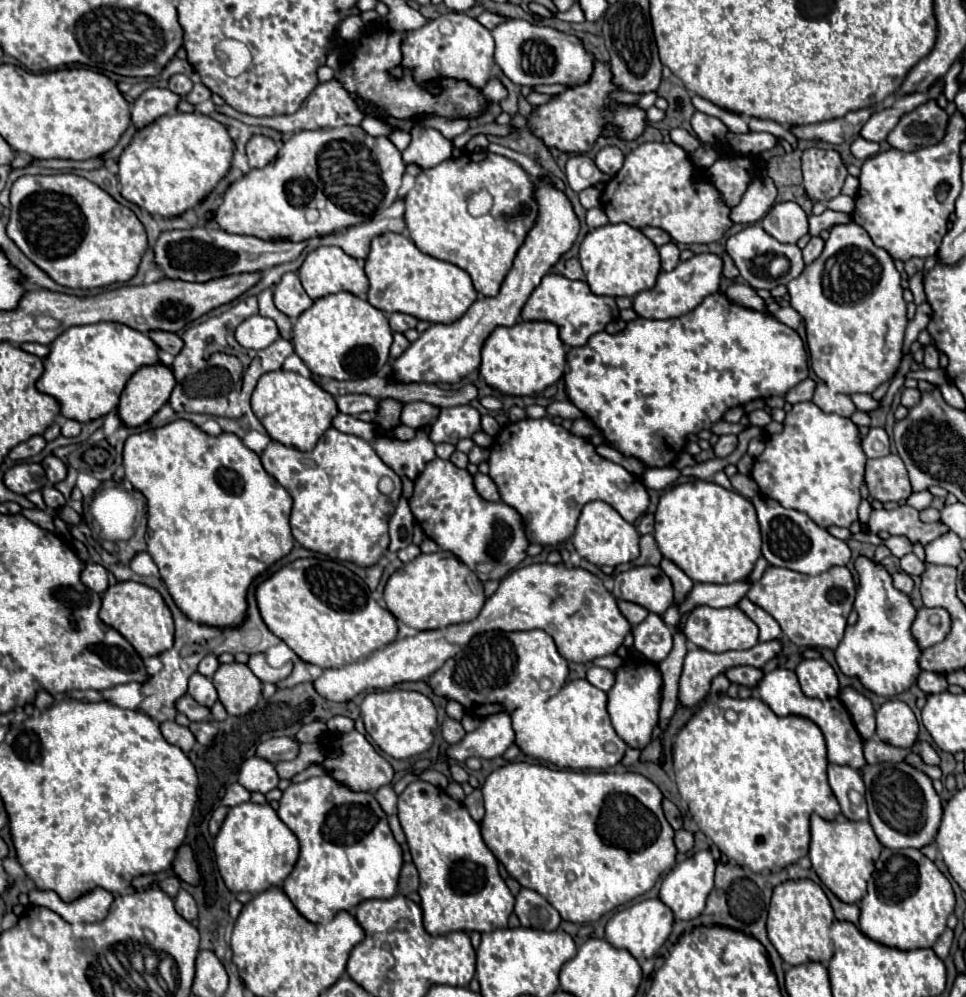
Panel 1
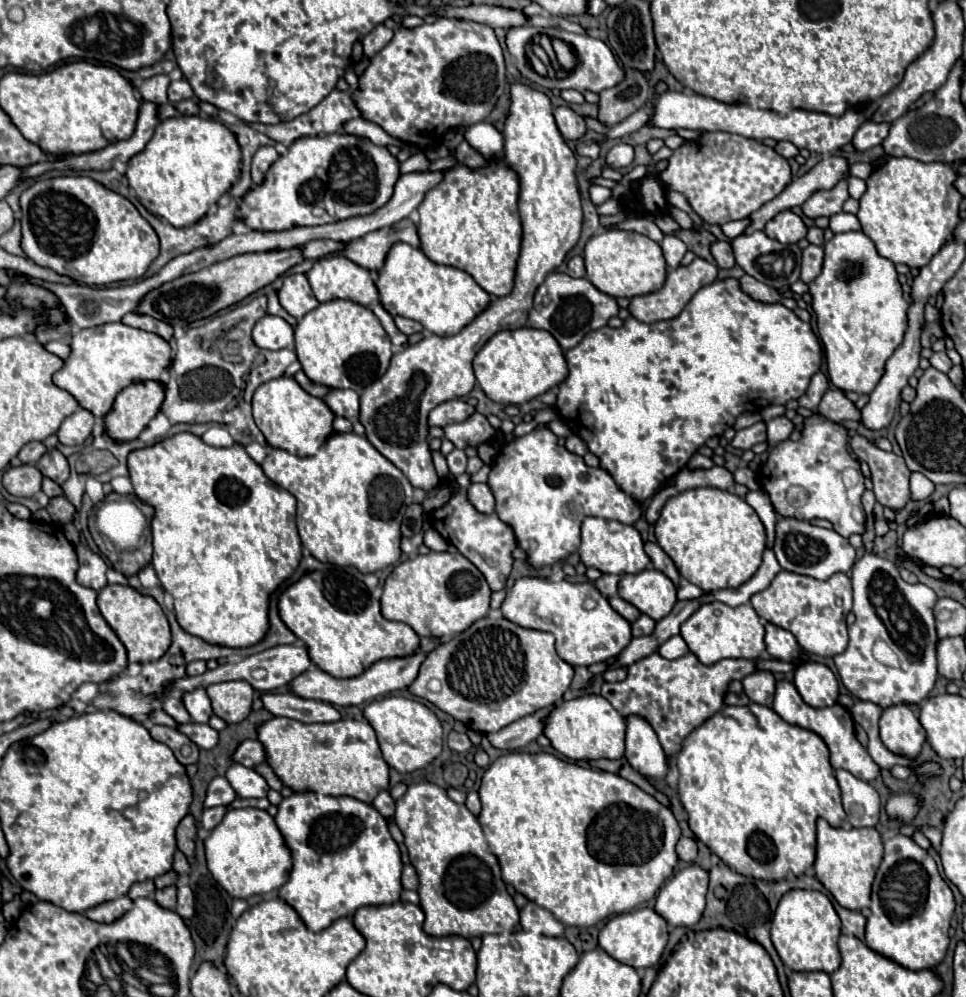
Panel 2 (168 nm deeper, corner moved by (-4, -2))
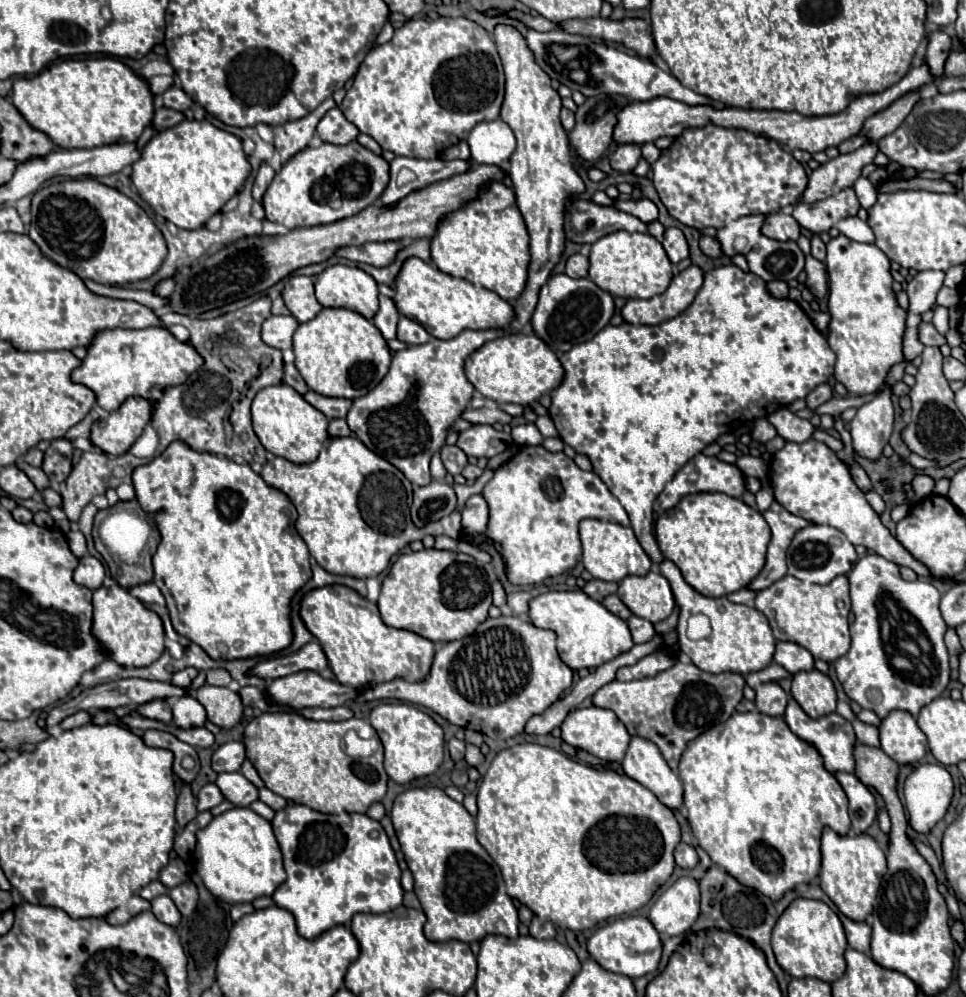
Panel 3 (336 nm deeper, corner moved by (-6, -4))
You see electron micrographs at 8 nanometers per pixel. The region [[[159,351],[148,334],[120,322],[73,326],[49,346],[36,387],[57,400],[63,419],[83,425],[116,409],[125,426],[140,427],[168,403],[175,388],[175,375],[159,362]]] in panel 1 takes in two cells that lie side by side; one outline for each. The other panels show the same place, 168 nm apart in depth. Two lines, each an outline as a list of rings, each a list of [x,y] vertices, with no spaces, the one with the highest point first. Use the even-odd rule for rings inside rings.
[[[103,321],[73,326],[62,332],[49,346],[36,387],[39,392],[57,400],[61,418],[83,425],[118,409],[121,393],[129,378],[142,366],[157,364],[159,351],[160,348],[148,334],[120,322]]]
[[[161,362],[139,368],[125,385],[116,409],[122,423],[133,429],[148,422],[168,403],[175,384],[172,369]]]

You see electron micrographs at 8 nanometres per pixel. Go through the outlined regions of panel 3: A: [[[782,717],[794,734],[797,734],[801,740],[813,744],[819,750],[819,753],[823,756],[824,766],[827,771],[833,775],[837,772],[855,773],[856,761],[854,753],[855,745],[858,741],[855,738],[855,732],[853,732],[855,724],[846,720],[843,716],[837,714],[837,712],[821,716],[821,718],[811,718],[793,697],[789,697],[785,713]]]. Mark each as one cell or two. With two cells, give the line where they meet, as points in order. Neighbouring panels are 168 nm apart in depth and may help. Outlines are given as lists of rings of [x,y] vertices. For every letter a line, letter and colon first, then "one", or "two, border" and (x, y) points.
A: one

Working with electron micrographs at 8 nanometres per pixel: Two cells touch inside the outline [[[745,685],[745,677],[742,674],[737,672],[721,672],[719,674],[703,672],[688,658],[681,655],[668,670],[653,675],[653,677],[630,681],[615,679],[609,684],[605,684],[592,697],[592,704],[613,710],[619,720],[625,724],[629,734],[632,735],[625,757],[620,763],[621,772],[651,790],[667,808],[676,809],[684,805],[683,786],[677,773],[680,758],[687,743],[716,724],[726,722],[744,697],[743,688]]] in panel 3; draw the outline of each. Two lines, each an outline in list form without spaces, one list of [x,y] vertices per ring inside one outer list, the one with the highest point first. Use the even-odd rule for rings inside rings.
[[[681,655],[668,670],[653,677],[630,681],[615,679],[605,684],[592,697],[592,704],[613,710],[629,734],[656,744],[673,773],[677,774],[687,743],[716,724],[726,722],[744,697],[745,685],[742,674],[703,672]]]
[[[632,736],[620,765],[622,773],[651,790],[667,808],[683,807],[681,779],[673,773],[656,744],[642,736]]]

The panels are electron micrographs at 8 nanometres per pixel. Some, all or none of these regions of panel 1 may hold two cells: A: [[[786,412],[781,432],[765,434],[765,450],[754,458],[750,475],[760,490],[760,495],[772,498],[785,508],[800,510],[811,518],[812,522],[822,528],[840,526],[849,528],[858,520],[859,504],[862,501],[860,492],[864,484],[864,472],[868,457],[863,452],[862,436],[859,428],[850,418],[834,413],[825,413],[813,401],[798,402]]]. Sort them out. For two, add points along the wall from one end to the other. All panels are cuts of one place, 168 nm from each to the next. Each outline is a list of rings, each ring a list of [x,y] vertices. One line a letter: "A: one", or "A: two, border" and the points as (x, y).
A: one

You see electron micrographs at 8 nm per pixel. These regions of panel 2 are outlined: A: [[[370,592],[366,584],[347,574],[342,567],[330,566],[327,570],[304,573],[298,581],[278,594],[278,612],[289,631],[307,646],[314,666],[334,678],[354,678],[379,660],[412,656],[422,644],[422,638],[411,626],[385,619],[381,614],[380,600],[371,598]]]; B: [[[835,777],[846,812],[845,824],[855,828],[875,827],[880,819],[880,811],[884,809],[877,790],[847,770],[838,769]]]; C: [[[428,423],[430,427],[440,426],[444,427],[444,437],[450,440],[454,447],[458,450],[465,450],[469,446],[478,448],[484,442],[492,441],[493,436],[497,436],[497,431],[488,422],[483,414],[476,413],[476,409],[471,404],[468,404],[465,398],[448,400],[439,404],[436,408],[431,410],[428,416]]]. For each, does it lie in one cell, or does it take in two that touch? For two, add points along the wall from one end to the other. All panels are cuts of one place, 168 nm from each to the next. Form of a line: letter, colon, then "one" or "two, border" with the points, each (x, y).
A: one
B: one
C: two, border (475, 413), (462, 421), (455, 421), (443, 426)

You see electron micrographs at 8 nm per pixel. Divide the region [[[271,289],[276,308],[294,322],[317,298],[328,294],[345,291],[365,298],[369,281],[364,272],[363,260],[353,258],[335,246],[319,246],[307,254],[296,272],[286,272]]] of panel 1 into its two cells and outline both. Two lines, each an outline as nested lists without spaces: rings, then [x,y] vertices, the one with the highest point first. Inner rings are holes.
[[[319,246],[317,250],[309,252],[307,258],[304,258],[303,265],[297,269],[296,274],[298,274],[305,292],[314,301],[317,298],[341,291],[351,292],[355,296],[365,298],[369,289],[363,260],[353,258],[335,246]]]
[[[286,272],[271,289],[276,308],[293,322],[313,305],[314,300],[305,292],[296,272]]]

